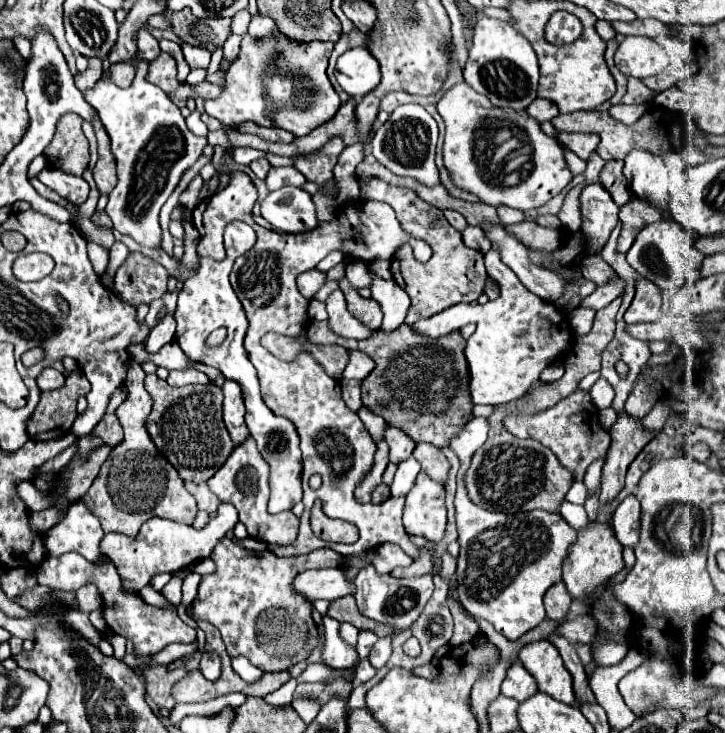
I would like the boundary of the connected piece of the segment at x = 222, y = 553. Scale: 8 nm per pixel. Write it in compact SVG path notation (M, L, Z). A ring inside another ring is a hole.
M223 537L215 545L209 559L215 563L215 571L209 575L201 575L197 597L191 603L191 615L197 621L209 621L221 631L227 653L231 657L247 657L255 667L263 671L289 669L293 663L305 659L315 647L317 627L311 619L311 603L301 595L293 595L291 581L297 573L305 569L339 567L341 557L327 547L315 549L299 557L275 557L275 553L271 551L251 551L235 545L229 537ZM299 617L303 623L299 621ZM279 631L299 633L301 645L269 645L267 635L281 635Z

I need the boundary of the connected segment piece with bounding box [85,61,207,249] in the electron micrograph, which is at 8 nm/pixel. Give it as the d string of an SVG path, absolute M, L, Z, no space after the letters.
M139 61L135 81L127 89L99 79L95 87L85 93L85 101L99 111L101 123L111 137L111 153L117 159L119 181L109 193L105 213L111 217L113 229L121 235L129 235L139 245L159 249L159 209L177 187L185 169L197 161L207 145L207 137L197 137L187 129L179 107L163 89L147 81L147 69L149 61Z

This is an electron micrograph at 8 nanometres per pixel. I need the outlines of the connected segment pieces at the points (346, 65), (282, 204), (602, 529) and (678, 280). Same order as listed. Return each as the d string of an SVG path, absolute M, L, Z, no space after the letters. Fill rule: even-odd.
M353 47L337 59L335 77L345 93L361 99L379 85L381 71L377 59L365 47Z
M283 187L261 201L261 215L283 233L307 233L319 225L313 197L301 187Z
M589 521L587 527L583 527L577 533L577 539L571 543L571 549L563 561L563 583L567 585L571 597L583 599L583 597L591 595L597 585L607 581L615 573L619 573L625 567L621 551L623 551L623 545L617 541L615 531L609 523Z
M659 221L643 227L627 251L627 263L645 279L651 279L663 297L675 293L685 285L687 279L701 279L701 263L705 255L695 247L695 241L685 233L685 229L677 221Z

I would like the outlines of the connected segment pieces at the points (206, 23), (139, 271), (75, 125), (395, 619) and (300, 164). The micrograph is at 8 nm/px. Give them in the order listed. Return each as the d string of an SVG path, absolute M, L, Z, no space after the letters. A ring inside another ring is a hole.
M189 9L171 13L171 31L183 41L213 51L229 37L231 19L197 19Z
M139 251L131 253L121 265L115 283L115 295L133 307L151 303L167 292L167 269Z
M67 113L57 121L55 137L43 151L49 167L83 177L89 163L89 143L81 131L81 117Z
M373 565L363 567L355 577L355 599L357 607L365 617L371 617L375 621L385 621L395 627L395 631L411 627L413 621L417 621L419 613L423 611L425 603L429 601L433 593L433 575L421 575L411 579L395 579L391 575L379 575Z
M331 137L323 147L311 151L311 153L295 153L293 167L299 169L309 181L315 183L325 183L333 177L333 167L337 163L337 157L343 149L343 139L341 137Z

